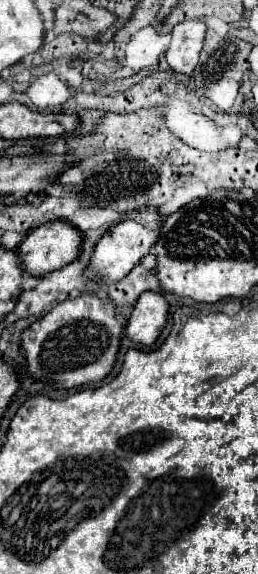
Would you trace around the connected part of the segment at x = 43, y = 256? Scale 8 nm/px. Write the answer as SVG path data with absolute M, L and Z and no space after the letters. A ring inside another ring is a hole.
M54 220L34 228L18 246L18 254L28 274L44 276L74 262L80 246L82 232L66 220Z

